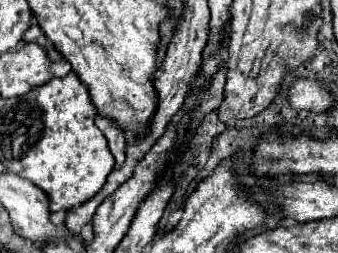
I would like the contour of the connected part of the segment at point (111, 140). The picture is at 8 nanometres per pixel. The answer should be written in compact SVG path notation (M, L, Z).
M97 115L97 127L103 131L107 143L109 143L109 151L115 157L115 163L123 163L125 161L125 133L121 133L115 123L111 123L111 119L103 119L101 115Z

